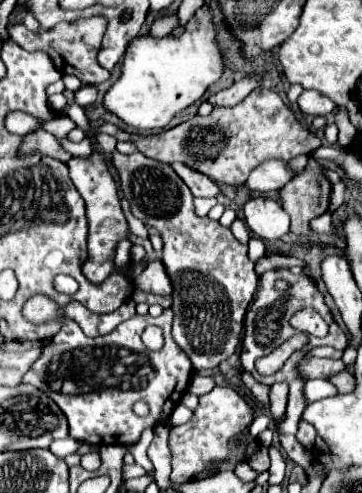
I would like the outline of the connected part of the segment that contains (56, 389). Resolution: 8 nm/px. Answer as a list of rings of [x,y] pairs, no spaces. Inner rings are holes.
[[[164,309],[160,317],[150,315],[134,315],[132,319],[120,323],[112,333],[102,337],[86,337],[84,331],[76,321],[66,317],[62,321],[60,335],[54,337],[54,341],[42,349],[40,357],[32,363],[32,367],[24,375],[24,383],[30,383],[38,389],[42,389],[50,399],[62,409],[62,413],[68,419],[70,437],[76,441],[84,441],[90,445],[128,445],[140,439],[140,433],[146,427],[154,427],[154,423],[162,423],[172,409],[180,403],[184,391],[188,389],[192,375],[192,363],[186,357],[186,353],[174,343],[172,339],[172,311]],[[146,325],[160,325],[164,329],[164,347],[160,351],[150,351],[140,341],[140,335]],[[146,401],[150,407],[148,417],[138,417],[134,413],[134,403]]]

